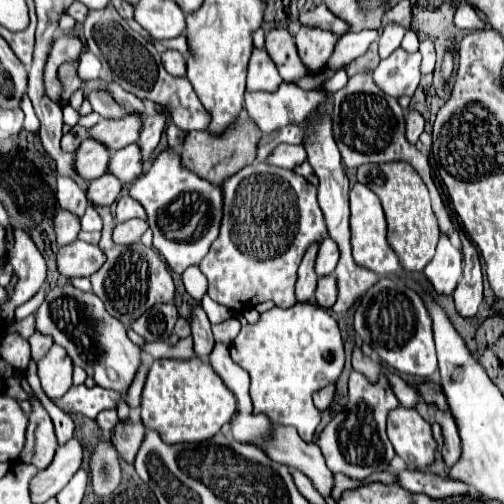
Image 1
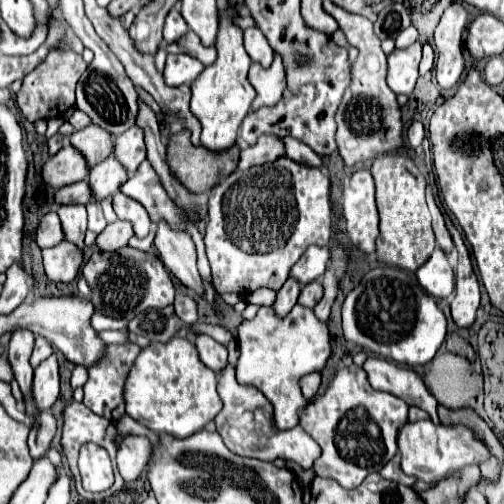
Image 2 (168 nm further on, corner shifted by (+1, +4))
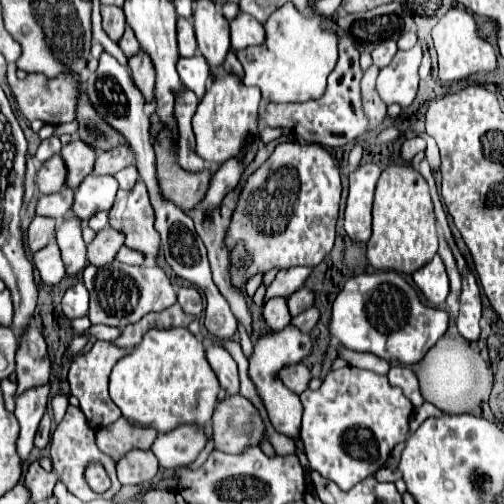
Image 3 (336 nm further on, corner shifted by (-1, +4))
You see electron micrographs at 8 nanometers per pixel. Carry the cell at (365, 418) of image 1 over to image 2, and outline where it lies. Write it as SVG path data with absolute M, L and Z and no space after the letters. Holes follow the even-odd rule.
M361 366L341 368L327 392L317 396L301 414L299 426L321 446L315 472L333 478L343 488L357 488L367 474L379 472L397 454L397 430L407 420L407 404L389 392L373 390Z

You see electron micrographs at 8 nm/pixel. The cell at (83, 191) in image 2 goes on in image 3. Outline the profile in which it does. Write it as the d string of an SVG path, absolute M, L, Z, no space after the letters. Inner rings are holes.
M63 188L55 194L41 196L37 200L35 214L37 216L49 216L49 218L55 218L55 220L63 220L71 210L71 194L75 194L75 192Z

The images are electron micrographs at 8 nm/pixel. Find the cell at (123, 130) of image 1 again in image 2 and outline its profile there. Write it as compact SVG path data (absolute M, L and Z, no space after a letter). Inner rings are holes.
M91 124L83 130L77 130L71 134L71 144L85 154L85 160L89 166L95 166L97 162L103 162L113 154L113 136L111 132L103 130L97 124Z

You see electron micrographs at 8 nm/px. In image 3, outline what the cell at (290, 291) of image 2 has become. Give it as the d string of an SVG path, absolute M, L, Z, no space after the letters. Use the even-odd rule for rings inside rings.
M271 298L263 306L263 318L265 318L265 324L269 330L273 330L273 332L283 330L291 322L291 314L287 310L285 298Z

